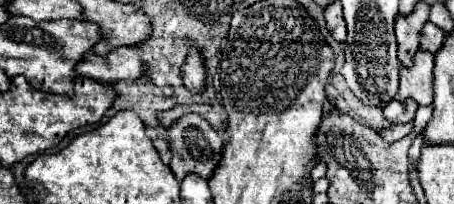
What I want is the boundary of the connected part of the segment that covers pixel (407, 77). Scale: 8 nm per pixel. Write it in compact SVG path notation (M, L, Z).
M418 51L412 59L410 67L400 67L400 87L398 87L398 101L412 97L420 105L432 103L432 69L434 69L434 53Z

